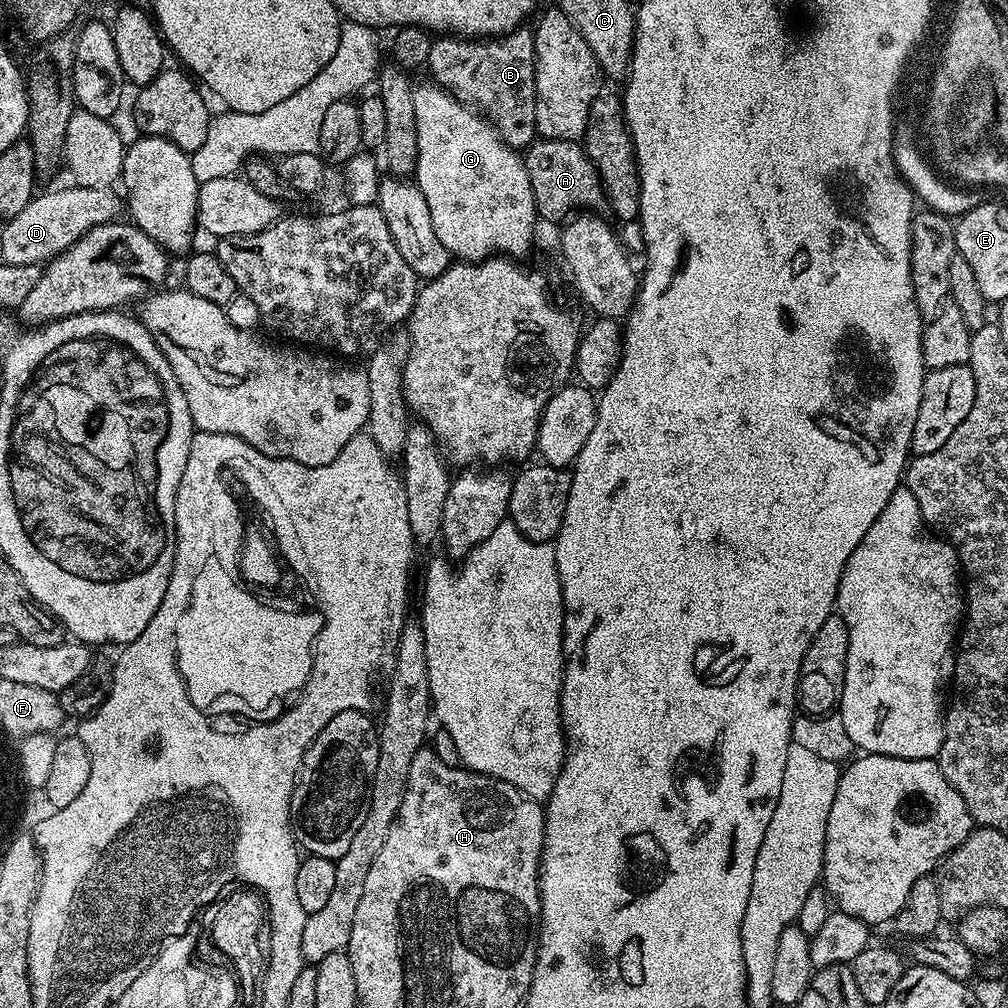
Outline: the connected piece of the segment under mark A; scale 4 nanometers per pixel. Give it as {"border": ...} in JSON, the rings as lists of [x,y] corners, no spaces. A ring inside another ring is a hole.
{"border":[[[537,138],[523,153],[523,158],[526,174],[530,174],[530,190],[534,190],[536,214],[541,221],[563,221],[577,210],[596,210],[600,203],[605,203],[599,170],[577,141]]]}

